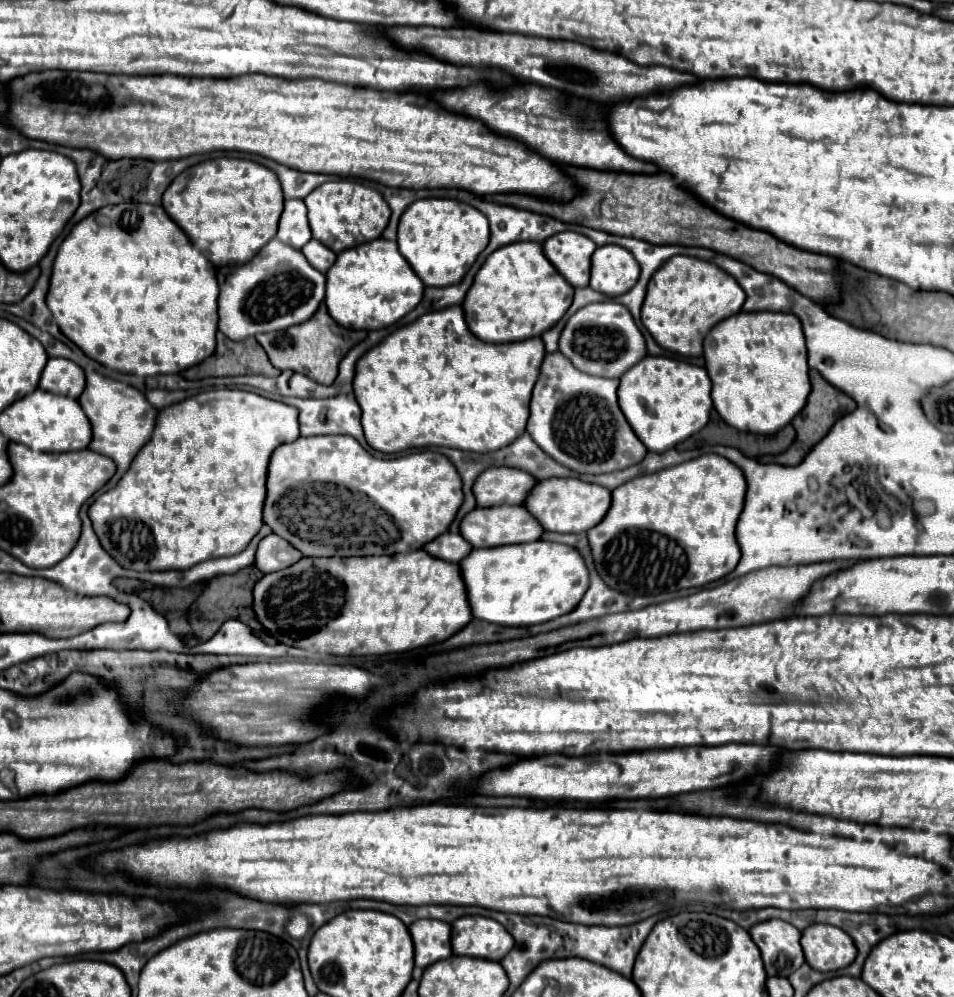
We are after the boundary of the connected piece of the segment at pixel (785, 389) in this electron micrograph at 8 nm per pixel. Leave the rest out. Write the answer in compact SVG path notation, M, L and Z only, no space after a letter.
M754 311L754 313L736 313L716 327L704 339L704 359L706 371L712 379L712 401L722 419L750 433L776 433L786 427L806 405L810 395L808 363L806 363L806 343L802 333L802 323L792 313L772 313L772 311Z

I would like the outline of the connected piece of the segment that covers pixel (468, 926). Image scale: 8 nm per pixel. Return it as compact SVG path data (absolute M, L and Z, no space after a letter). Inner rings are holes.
M460 917L452 923L452 953L500 961L514 941L506 929L488 917Z

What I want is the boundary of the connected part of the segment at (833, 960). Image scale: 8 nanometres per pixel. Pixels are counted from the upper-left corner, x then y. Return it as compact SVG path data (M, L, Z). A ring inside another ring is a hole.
M808 925L802 931L802 949L806 963L816 971L836 971L850 965L856 957L856 945L846 931L834 925Z

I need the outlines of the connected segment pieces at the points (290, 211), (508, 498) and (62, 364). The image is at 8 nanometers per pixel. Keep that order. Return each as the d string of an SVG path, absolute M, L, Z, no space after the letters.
M284 201L284 213L276 237L294 249L304 247L312 239L304 201Z
M516 467L486 469L474 483L478 507L494 505L524 505L536 479Z
M62 357L50 359L40 379L40 389L58 395L68 395L72 399L78 399L84 387L86 387L86 377L82 367Z

